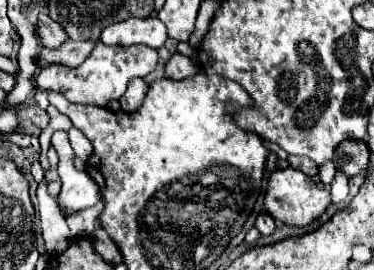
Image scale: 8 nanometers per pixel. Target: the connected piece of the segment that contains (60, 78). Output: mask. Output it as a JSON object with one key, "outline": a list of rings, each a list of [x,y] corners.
{"outline":[[[96,43],[90,57],[80,67],[62,67],[62,65],[50,65],[44,67],[36,75],[38,89],[34,93],[34,101],[40,109],[48,107],[46,95],[50,91],[58,91],[64,95],[70,103],[88,103],[106,107],[112,99],[120,99],[128,87],[128,81],[134,77],[146,77],[158,61],[158,51],[146,45],[128,45],[128,47],[108,47],[104,43]]]}

